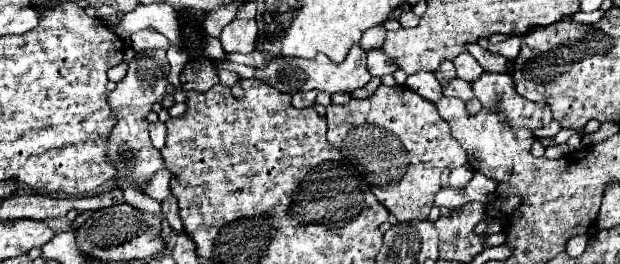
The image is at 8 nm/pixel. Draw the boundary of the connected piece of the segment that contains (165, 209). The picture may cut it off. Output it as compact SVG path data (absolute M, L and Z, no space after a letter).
M170 195L170 199L166 199L166 201L162 201L162 215L176 233L184 231L184 223L178 215L178 199L174 195Z

